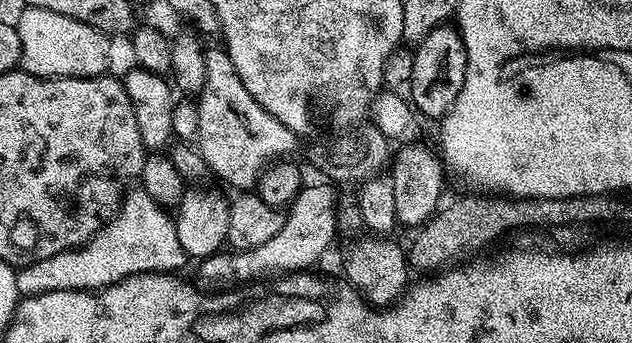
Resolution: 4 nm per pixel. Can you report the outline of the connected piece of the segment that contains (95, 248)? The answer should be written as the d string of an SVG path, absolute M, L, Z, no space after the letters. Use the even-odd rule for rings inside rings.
M143 191L133 192L120 212L85 245L16 269L18 291L33 297L50 291L99 291L139 273L176 273L186 262L173 214Z

